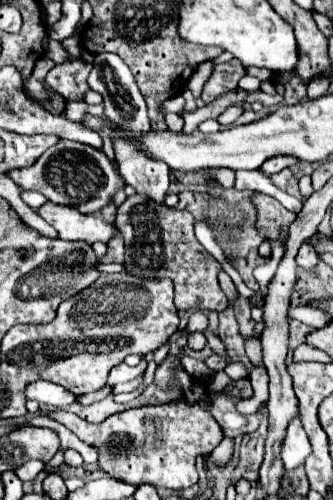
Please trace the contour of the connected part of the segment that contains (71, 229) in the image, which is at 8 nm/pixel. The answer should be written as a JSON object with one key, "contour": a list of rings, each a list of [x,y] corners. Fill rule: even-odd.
{"contour":[[[53,202],[43,204],[37,213],[45,218],[63,240],[83,240],[83,242],[109,242],[115,232],[115,226],[105,224],[101,218],[85,216],[77,212],[77,208],[59,206]]]}

